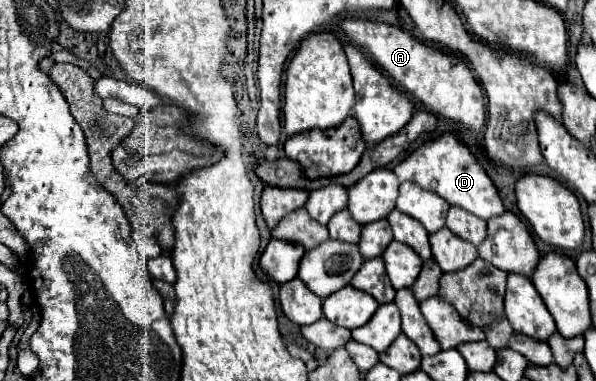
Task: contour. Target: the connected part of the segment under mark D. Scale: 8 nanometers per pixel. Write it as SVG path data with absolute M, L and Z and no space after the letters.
M445 134L437 140L423 144L415 152L411 152L403 162L399 162L393 172L399 178L399 182L419 184L423 190L439 194L451 206L463 208L481 220L491 220L505 212L505 206L495 184L481 168L481 164L473 158L465 142L461 142L455 134Z

